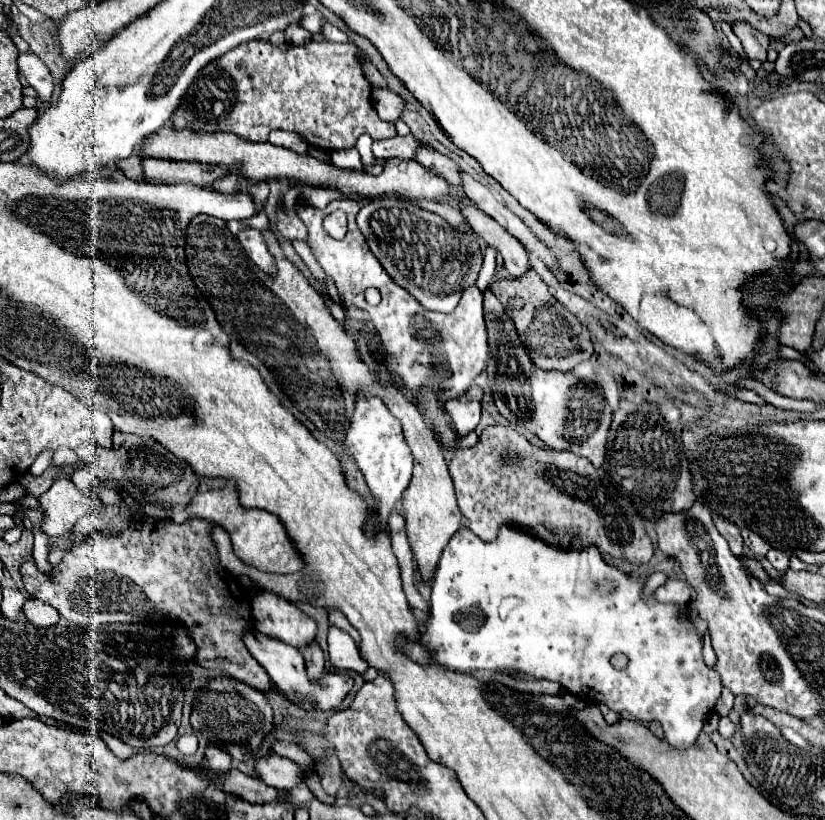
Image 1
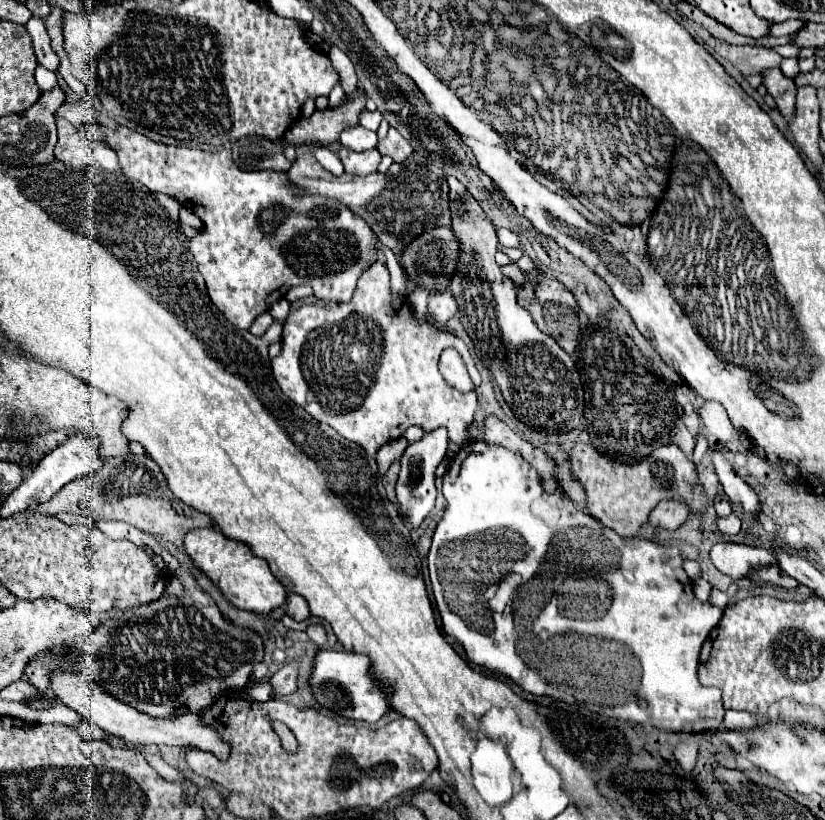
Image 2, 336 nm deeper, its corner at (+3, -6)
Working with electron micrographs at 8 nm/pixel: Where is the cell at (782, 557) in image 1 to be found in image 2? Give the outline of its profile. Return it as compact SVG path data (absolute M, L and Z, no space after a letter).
M718 453L712 455L712 463L716 469L716 475L720 479L720 485L724 489L724 493L730 497L730 503L742 507L746 513L754 515L756 511L760 511L760 503L758 503L758 495L752 491L752 487L748 483L744 483L736 471L732 469L732 465L728 461L724 461Z

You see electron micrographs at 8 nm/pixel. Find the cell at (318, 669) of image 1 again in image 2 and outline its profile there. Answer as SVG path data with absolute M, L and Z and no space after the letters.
M288 593L286 597L286 613L296 619L296 621L304 621L310 617L310 611L308 611L308 603L302 595L296 595L296 593Z

